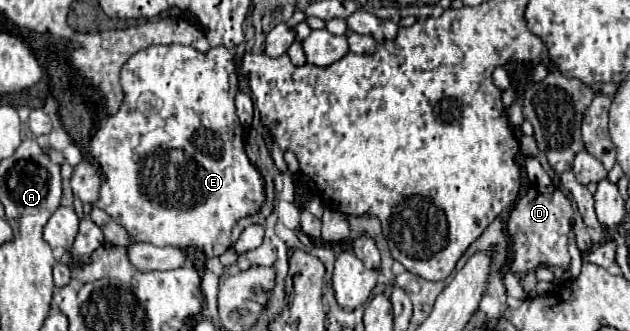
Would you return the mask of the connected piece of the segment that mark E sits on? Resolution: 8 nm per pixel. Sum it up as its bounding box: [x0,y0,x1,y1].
[92,44,264,258]

